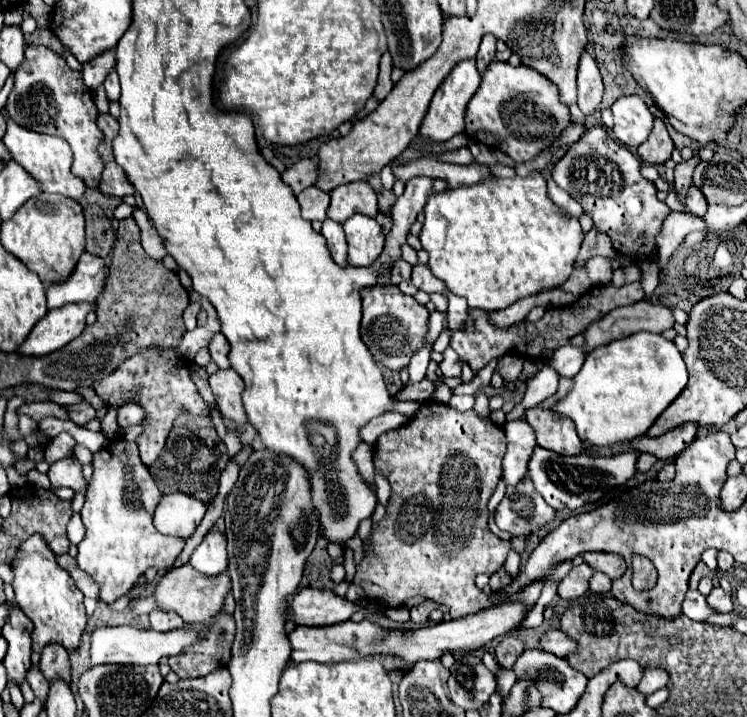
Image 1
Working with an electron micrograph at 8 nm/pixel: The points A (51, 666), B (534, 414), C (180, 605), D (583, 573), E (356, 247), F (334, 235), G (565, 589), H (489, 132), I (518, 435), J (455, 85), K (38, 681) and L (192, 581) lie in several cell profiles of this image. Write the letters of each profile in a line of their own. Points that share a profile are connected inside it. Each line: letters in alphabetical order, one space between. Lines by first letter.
A
B
C L
D G
E
F
H
I
J
K

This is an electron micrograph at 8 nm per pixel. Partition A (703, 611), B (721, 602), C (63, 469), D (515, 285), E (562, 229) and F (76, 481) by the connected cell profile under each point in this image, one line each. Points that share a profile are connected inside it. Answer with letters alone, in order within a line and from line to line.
A
B
C F
D E

